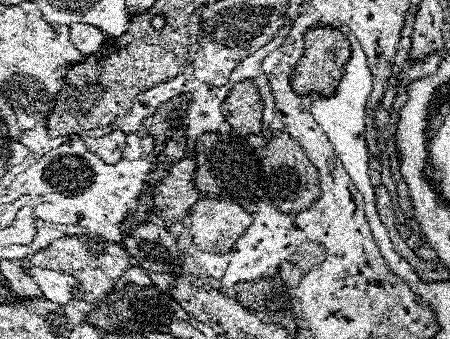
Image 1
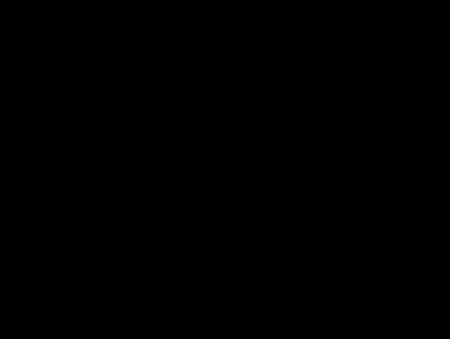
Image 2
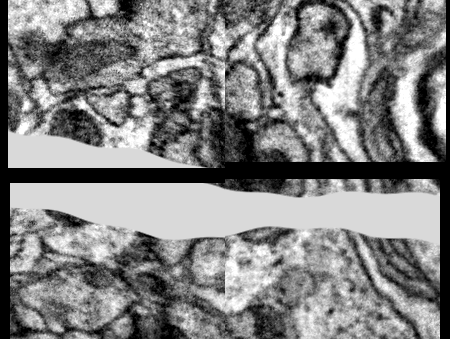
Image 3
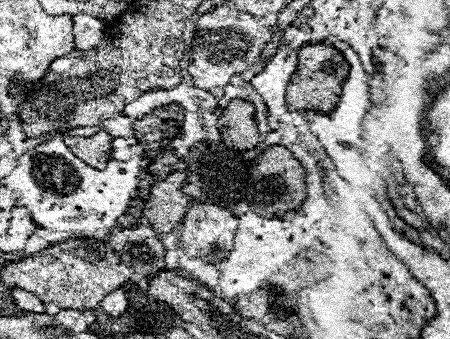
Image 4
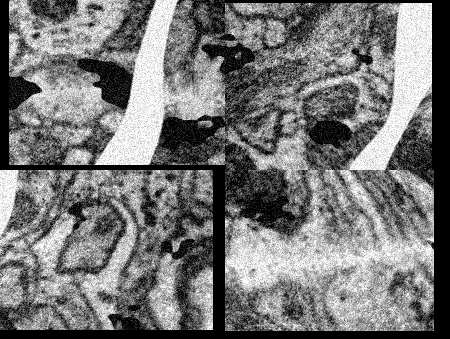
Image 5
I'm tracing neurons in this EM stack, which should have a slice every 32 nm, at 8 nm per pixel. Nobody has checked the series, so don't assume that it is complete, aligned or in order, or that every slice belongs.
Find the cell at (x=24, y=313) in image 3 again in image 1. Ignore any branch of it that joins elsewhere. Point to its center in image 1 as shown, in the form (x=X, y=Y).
(x=26, y=286)

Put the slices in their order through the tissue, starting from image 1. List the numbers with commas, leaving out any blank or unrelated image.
1, 3, 4, 5

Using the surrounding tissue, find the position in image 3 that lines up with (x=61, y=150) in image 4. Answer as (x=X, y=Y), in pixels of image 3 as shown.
(x=84, y=107)

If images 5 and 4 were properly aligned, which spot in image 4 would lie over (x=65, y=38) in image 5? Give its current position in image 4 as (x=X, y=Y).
(x=73, y=213)

